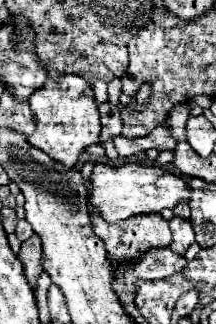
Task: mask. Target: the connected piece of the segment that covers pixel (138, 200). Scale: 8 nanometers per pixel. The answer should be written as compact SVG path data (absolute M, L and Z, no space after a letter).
M129 162L121 168L113 168L107 164L95 164L91 174L91 204L101 212L101 216L107 222L119 222L127 220L135 214L149 214L149 212L161 212L163 208L175 208L179 202L189 202L191 188L189 184L159 166L149 164L135 164Z

